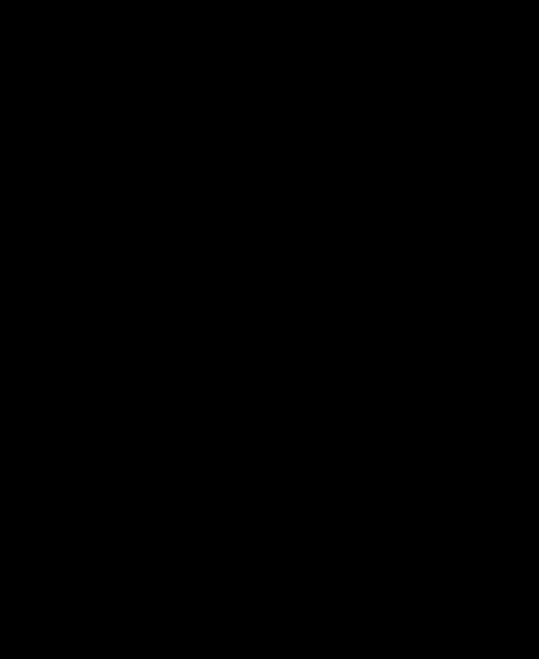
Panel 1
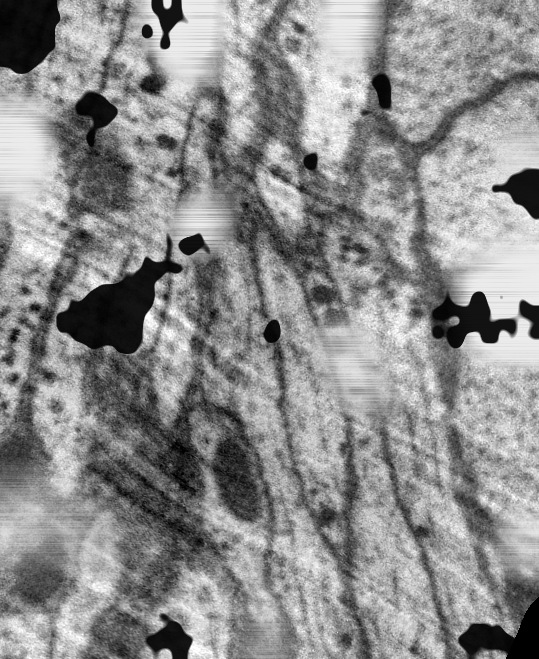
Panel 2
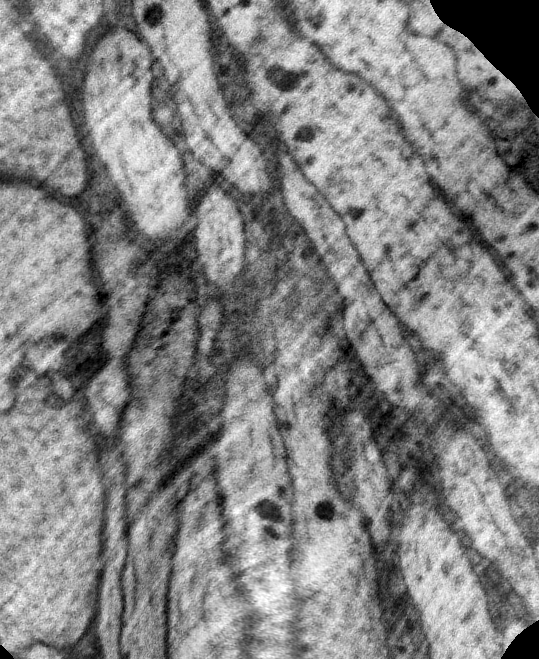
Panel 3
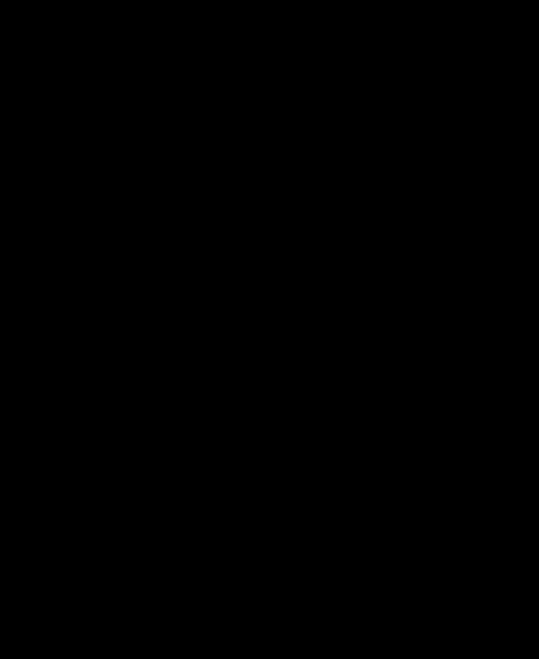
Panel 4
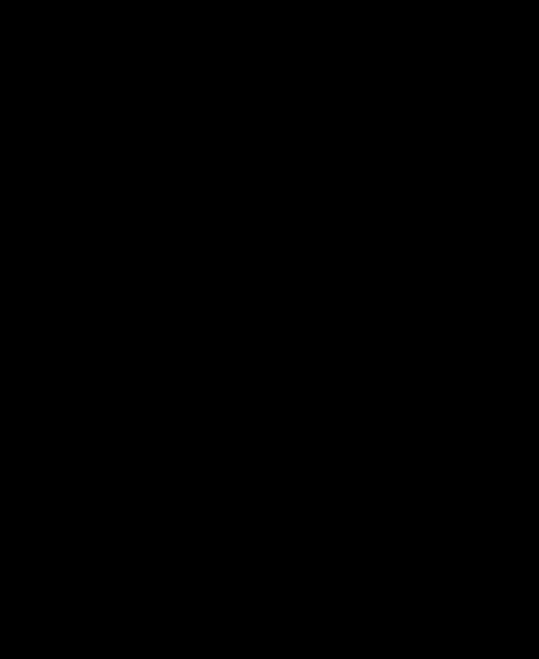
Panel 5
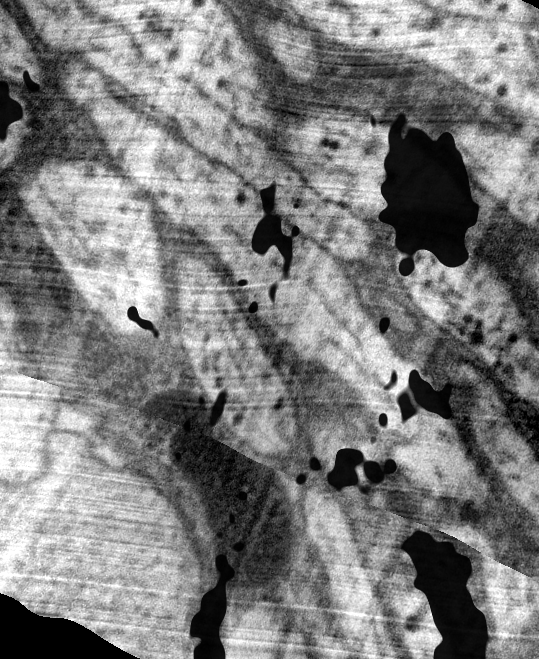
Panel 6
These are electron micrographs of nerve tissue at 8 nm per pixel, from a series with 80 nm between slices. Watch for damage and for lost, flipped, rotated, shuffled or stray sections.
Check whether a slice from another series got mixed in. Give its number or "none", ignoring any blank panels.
none

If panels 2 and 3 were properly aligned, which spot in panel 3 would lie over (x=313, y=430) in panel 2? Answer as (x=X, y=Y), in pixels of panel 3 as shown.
(x=255, y=417)

